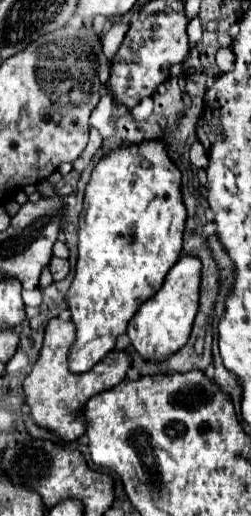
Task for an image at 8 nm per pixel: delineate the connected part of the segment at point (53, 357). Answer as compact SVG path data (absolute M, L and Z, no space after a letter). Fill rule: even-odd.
M52 318L44 332L44 346L40 356L22 384L24 402L30 406L32 420L40 428L56 432L64 442L72 442L84 434L86 426L82 422L82 406L88 402L88 398L120 384L130 368L130 356L124 350L112 350L102 362L98 362L98 366L94 366L94 370L78 376L70 374L66 366L66 350L70 348L70 342L74 342L74 326L70 326L70 320L62 322Z

